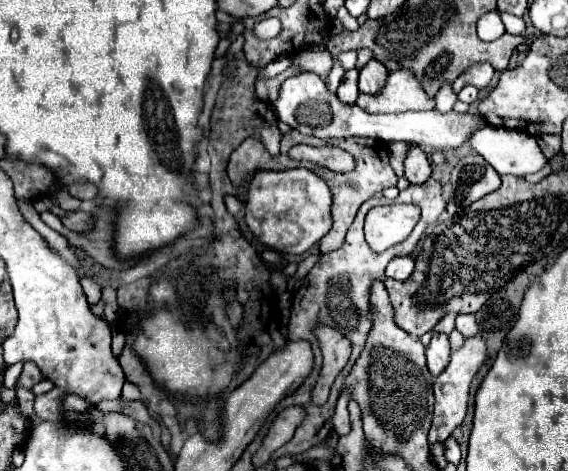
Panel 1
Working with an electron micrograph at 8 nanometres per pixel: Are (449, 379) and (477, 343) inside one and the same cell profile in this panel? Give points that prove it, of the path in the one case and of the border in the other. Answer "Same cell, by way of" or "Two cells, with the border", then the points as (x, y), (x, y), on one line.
Same cell, by way of (468, 363)

